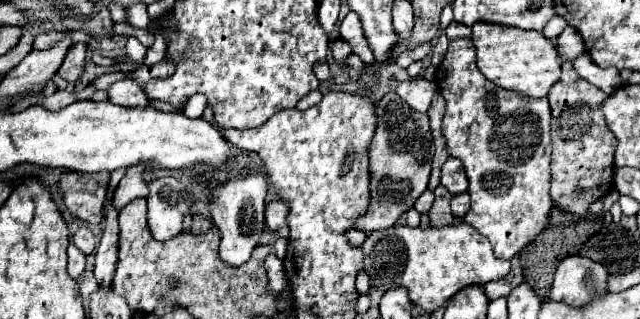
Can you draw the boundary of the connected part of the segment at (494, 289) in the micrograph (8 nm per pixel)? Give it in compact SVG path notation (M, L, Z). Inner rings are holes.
M515 256L515 258L511 260L511 272L509 272L505 278L497 280L497 282L487 282L483 288L485 288L485 294L487 294L491 300L495 300L495 298L499 298L499 296L509 294L519 282L523 282L523 272L521 272L519 258Z

